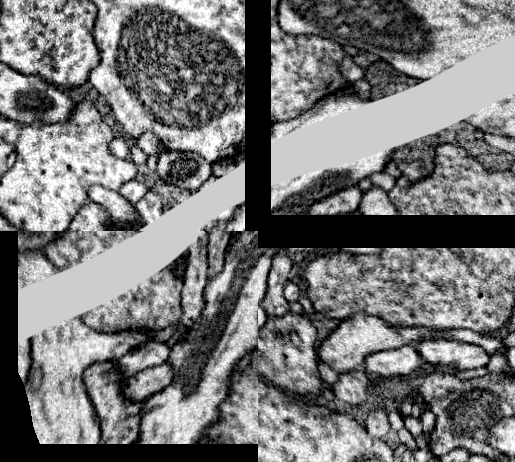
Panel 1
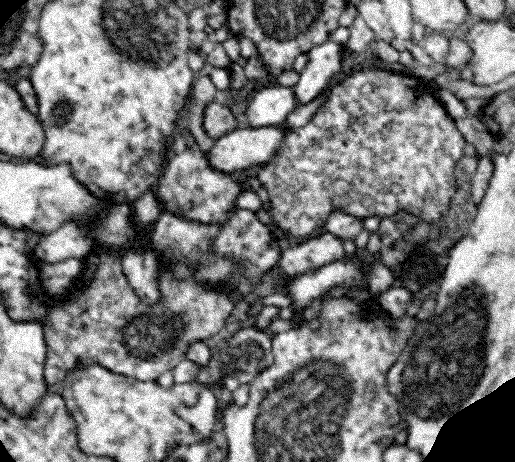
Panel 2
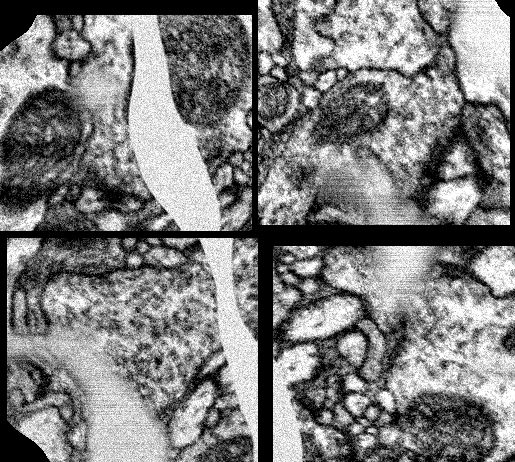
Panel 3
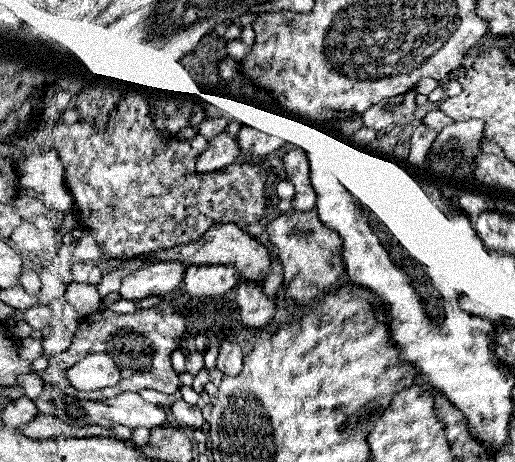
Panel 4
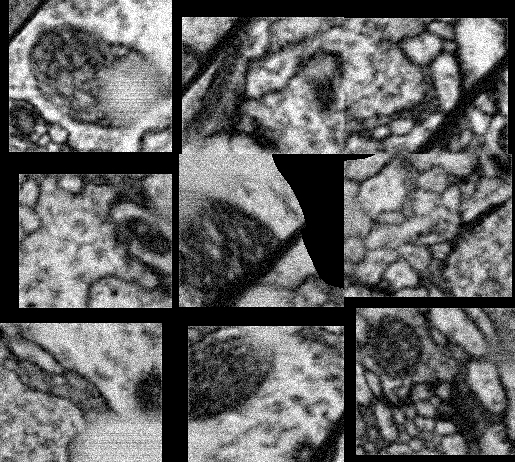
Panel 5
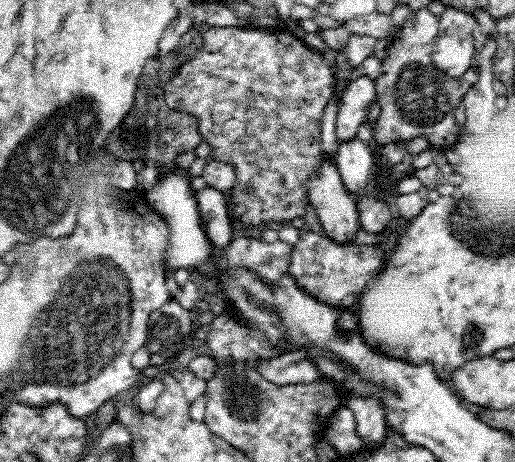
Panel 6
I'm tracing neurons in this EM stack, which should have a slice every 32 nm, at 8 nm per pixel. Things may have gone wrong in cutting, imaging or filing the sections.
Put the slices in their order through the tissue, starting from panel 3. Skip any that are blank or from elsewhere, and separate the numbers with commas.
3, 2, 6, 5, 1, 4

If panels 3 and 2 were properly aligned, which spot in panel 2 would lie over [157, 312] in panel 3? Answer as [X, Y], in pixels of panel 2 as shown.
[356, 171]

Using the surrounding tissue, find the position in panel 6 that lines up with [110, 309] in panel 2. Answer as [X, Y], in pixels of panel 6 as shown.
[287, 413]

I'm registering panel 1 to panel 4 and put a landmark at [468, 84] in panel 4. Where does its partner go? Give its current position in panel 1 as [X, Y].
[105, 143]

